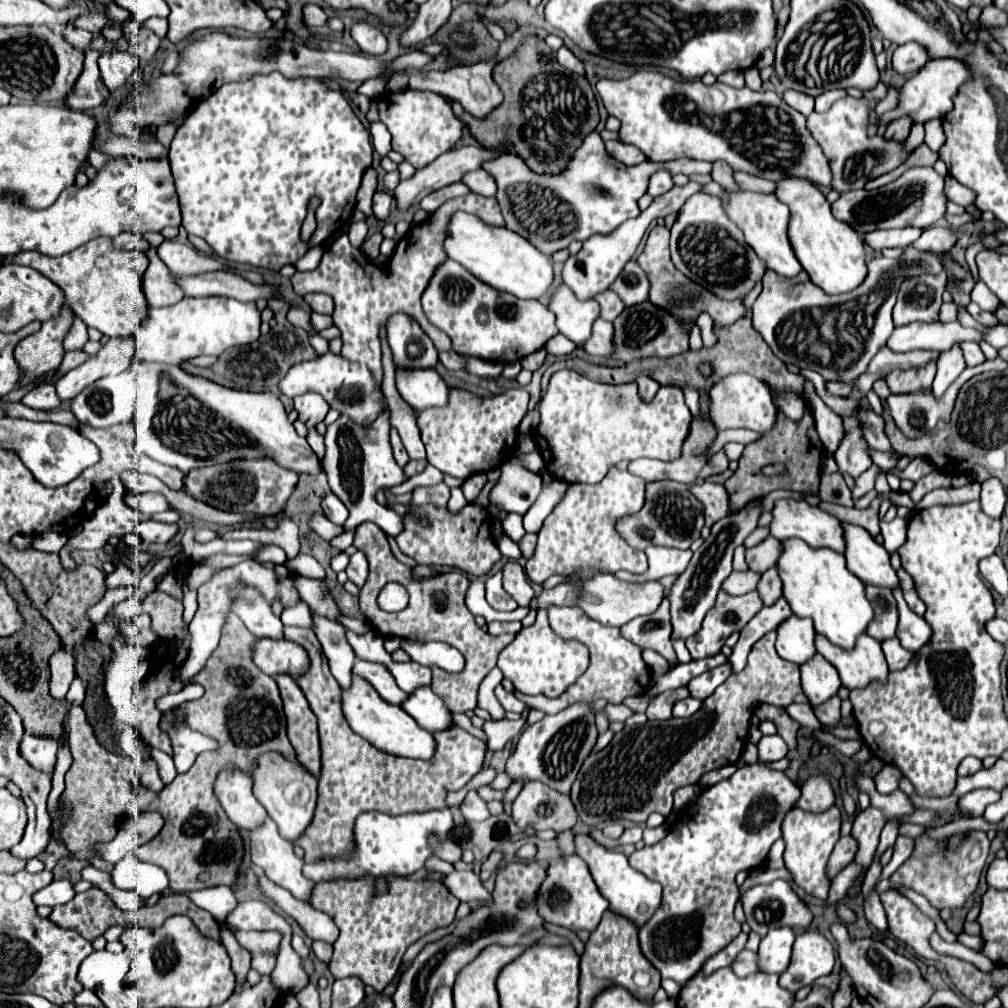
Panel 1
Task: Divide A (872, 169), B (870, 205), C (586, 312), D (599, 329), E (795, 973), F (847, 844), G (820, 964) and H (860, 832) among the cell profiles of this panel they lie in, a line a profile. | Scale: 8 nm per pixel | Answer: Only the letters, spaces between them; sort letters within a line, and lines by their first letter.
A
B
C
D
E G
F
H

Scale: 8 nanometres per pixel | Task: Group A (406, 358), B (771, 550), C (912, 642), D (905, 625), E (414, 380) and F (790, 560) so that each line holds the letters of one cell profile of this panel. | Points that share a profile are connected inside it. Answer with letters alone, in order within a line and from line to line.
A
B
C D
E
F

